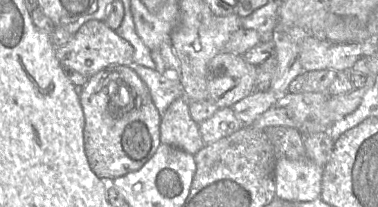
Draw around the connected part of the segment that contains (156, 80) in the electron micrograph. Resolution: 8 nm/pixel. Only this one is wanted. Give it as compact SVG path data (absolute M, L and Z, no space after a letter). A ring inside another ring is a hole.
M132 64L132 68L148 87L153 103L161 115L174 100L184 96L180 83L167 80L155 69L138 64Z

